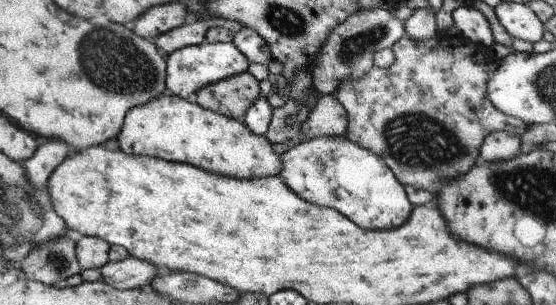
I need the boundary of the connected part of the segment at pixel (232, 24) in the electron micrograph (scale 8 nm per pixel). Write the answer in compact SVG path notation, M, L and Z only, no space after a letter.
M221 17L199 18L199 20L188 20L183 26L171 29L160 34L155 42L157 48L161 47L163 52L171 54L176 50L197 46L205 42L206 32L209 28L224 27L235 35L243 25L234 20L225 20Z

